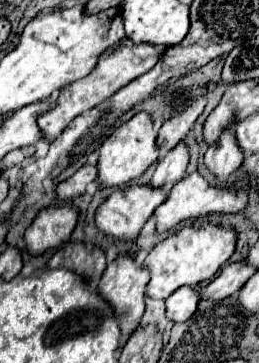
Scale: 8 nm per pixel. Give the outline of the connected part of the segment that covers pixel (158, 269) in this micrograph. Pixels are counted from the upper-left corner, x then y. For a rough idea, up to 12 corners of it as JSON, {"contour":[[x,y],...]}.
{"contour":[[229,225],[185,227],[157,243],[145,295],[211,279],[235,249]]}

